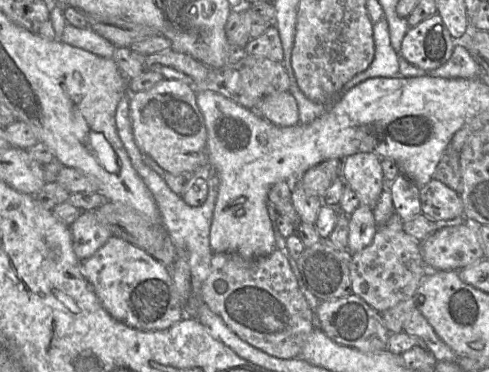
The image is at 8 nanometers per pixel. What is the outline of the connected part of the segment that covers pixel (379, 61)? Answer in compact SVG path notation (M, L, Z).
M383 17L373 25L375 55L370 66L350 79L343 87L342 93L351 90L370 78L393 78L399 75L399 54L390 41L387 20Z

